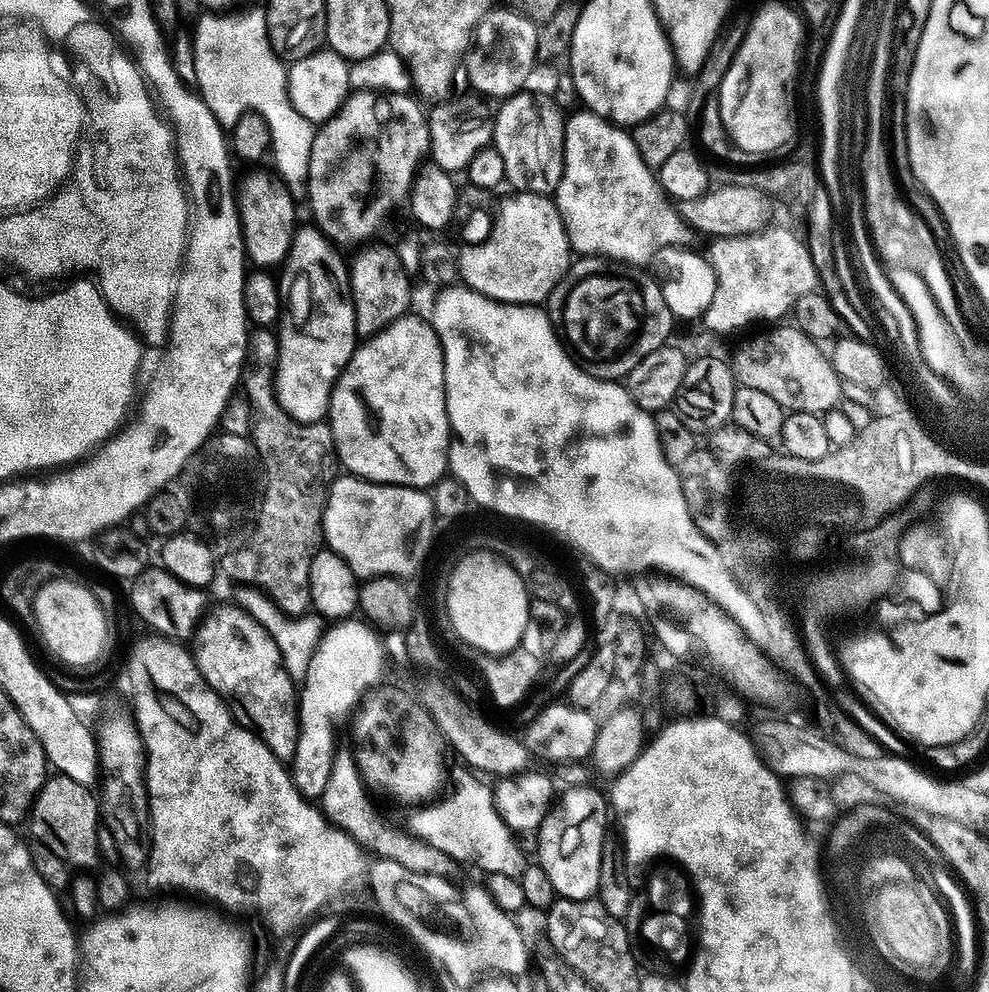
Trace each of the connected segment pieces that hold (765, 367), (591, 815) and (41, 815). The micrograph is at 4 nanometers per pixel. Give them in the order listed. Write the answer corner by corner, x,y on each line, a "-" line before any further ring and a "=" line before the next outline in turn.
795,326
776,328
748,340
730,356
732,373
741,388
763,390
788,412
823,414
837,407
842,379
817,341
=
580,784
555,797
539,826
534,856
542,870
546,870
557,897
591,900
597,895
602,858
606,854
604,835
608,832
608,820
610,824
610,804
603,791
=
52,774
45,779
44,785
36,796
26,817
26,825
32,836
44,848
49,848
64,864
76,870
90,870
102,860
98,844
98,828
102,824
100,806
93,789
66,778

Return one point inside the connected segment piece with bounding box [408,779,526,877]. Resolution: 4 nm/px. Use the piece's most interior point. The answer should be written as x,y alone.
466,826

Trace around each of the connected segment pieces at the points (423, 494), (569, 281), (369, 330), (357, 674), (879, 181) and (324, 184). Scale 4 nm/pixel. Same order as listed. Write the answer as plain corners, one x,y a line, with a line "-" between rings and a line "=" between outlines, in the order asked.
340,474
328,485
328,496
324,500
324,544
337,552
357,578
365,578
369,573
382,576
389,576
391,572
406,573
420,560
425,544
428,544
428,519
436,516
432,497
423,488
375,484
360,476
=
576,262
569,263
566,274
558,282
558,286
554,286
554,290
549,294
546,301
546,311
548,317
552,319
552,324
556,327
556,334
560,338
561,344
564,345
568,355
576,361
576,365
582,370
586,370
586,374
590,374
594,378
602,378
603,380
619,381
621,378
627,377
630,370
634,370
634,366
638,366
638,362
642,362
642,358
646,358
646,354
654,354
652,348
652,279
651,275
646,274
644,270
637,270
632,266
621,266
616,262
605,263
605,268
592,268
584,276
584,281
580,284
580,268
=
378,244
374,248
368,248
372,246
363,247
362,251
358,256
350,260
350,271
348,273
348,284
352,287
352,305
354,306
354,322
356,323
356,335
360,338
367,338
378,334
382,330
386,330
386,326
390,326
390,322
394,322
399,316
405,315
409,311
408,303
412,300
412,286
408,282
410,280
409,275
404,271
401,263
398,262
398,254
396,253
395,247
389,246
388,248
384,244
=
347,618
325,627
324,634
310,658
310,666
298,688
300,733
298,734
298,750
290,762
291,778
303,796
319,798
322,790
326,790
326,781
330,778
330,766
338,754
336,720
347,721
355,713
366,693
383,681
380,679
384,676
384,644
380,641
379,635
381,636
381,633
363,619
=
876,108
876,112
872,112
872,148
868,148
869,189
862,192
867,231
870,233
873,245
879,246
879,255
885,261
888,259
889,263
901,264
918,273
926,282
926,286
930,286
930,294
934,294
934,302
938,302
938,310
942,310
942,318
946,318
946,322
953,330
963,329
964,319
944,265
944,257
940,254
938,242
930,234
930,230
919,215
909,205
909,209
904,205
905,197
898,187
890,159
890,149
884,139
885,111
886,108
=
356,90
349,95
344,101
344,105
336,111
329,120
325,120
323,124
316,128
316,137
314,138
314,146
310,146
310,166
308,167
308,183
306,185
306,201
312,207
312,216
315,227
319,228
333,245
340,244
358,244
363,245
380,227
384,224
384,219
399,206
400,203
409,199
412,183
417,172
420,171
425,163
426,157
429,155
430,130
428,129
428,117
425,109
420,109
418,105
412,101
413,97
408,94
398,92
365,92

